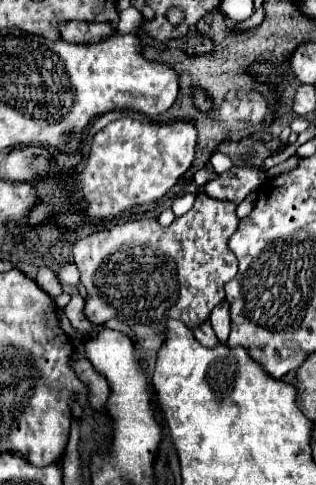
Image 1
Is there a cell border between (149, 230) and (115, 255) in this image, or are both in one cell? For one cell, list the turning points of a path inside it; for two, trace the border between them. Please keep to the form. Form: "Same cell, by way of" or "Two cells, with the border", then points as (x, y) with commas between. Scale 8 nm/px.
Same cell, by way of (130, 244)

